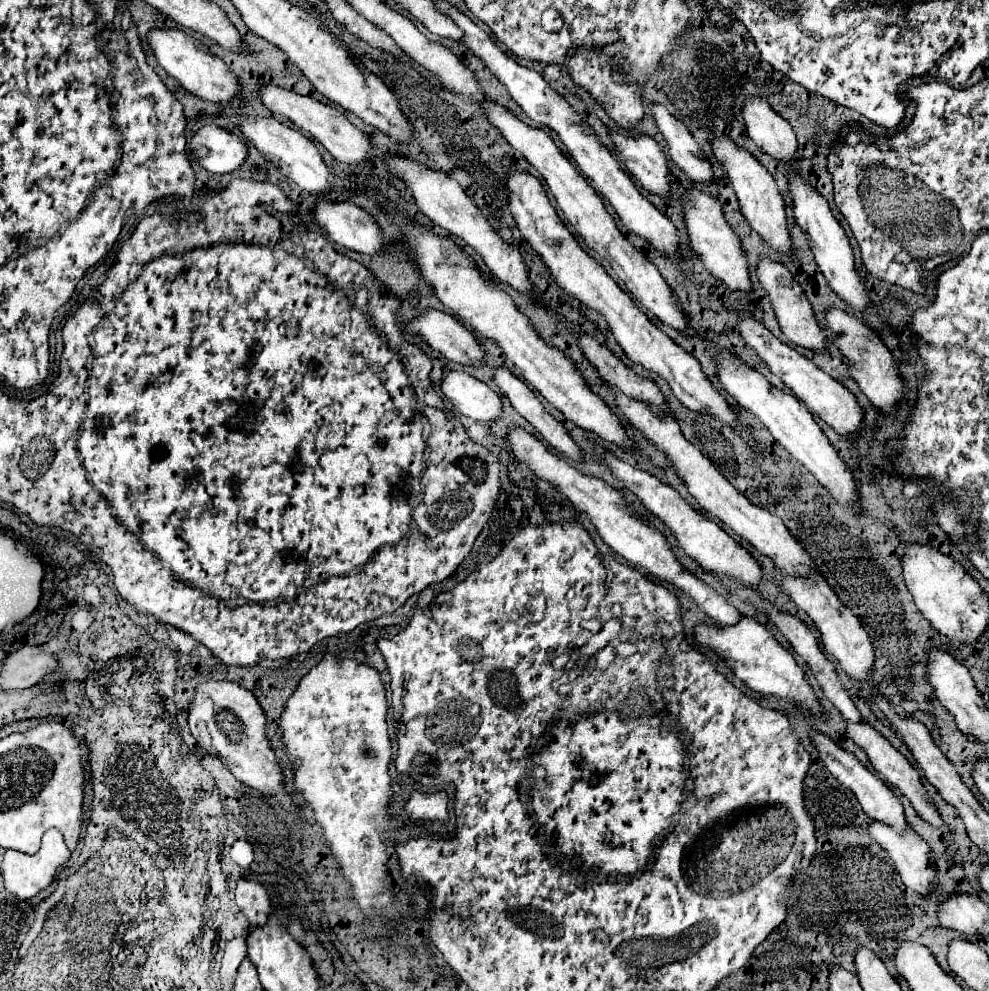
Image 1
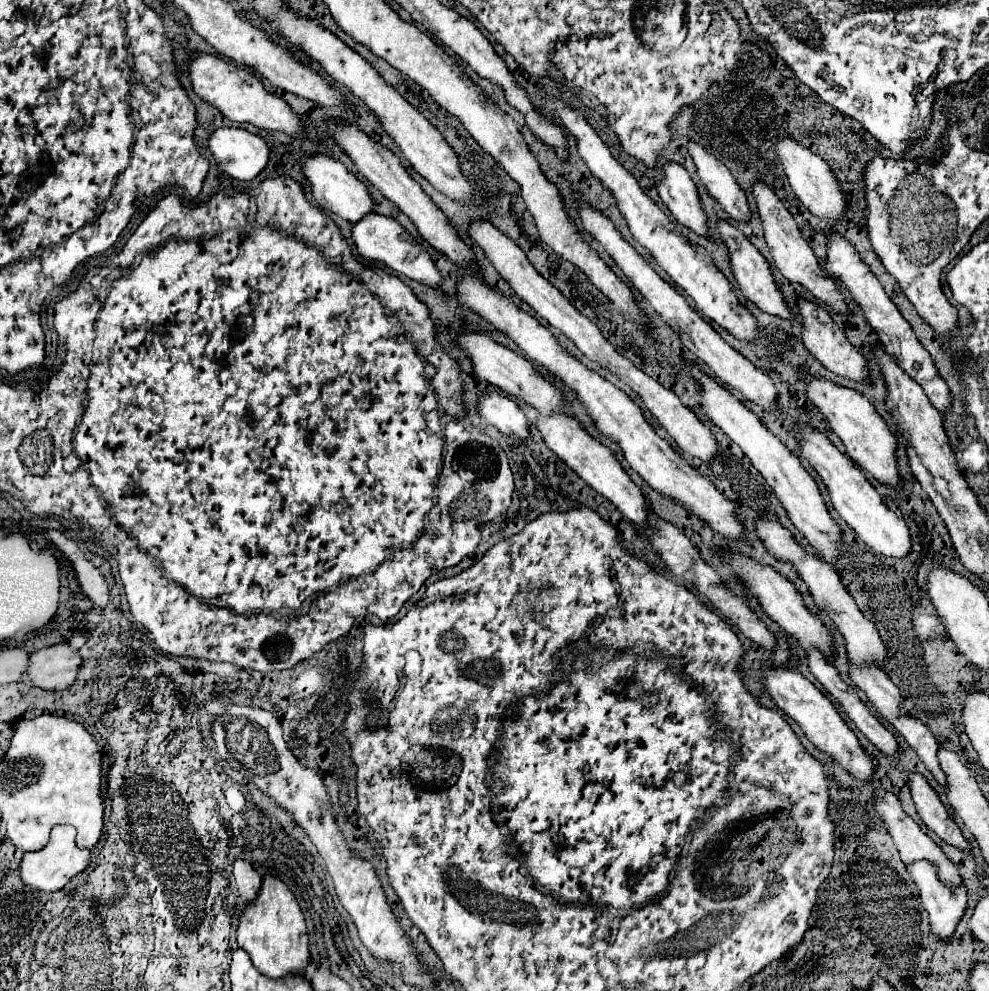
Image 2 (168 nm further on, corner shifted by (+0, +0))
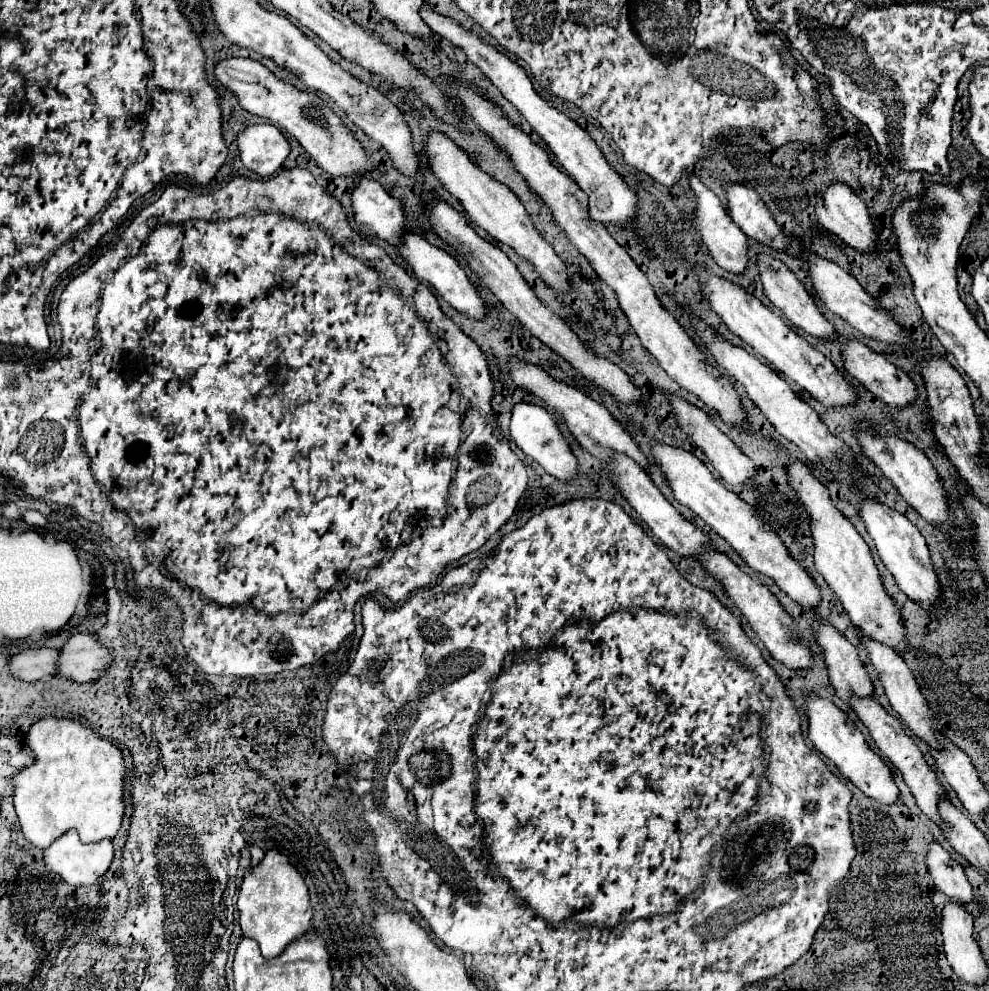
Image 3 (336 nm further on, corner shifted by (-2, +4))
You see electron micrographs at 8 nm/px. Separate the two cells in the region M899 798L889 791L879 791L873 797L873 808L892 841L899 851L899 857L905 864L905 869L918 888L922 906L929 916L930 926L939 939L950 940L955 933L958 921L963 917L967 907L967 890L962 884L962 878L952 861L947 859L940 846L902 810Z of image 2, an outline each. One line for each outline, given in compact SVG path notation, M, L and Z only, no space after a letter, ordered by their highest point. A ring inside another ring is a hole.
M881 790L873 797L873 808L876 816L879 816L881 822L883 822L883 825L891 835L892 841L899 851L901 861L904 864L909 864L921 859L929 860L929 862L937 866L941 882L944 882L945 886L952 887L962 884L962 878L959 875L956 865L947 859L940 846L938 847L935 841L928 834L924 833L909 815L906 815L898 799L894 793Z
M921 859L909 864L905 864L905 869L918 888L921 897L922 906L929 916L930 926L939 939L950 940L955 933L958 921L963 917L963 913L967 907L967 890L963 884L959 886L945 886L941 882L938 874L937 866L929 862L929 860Z

